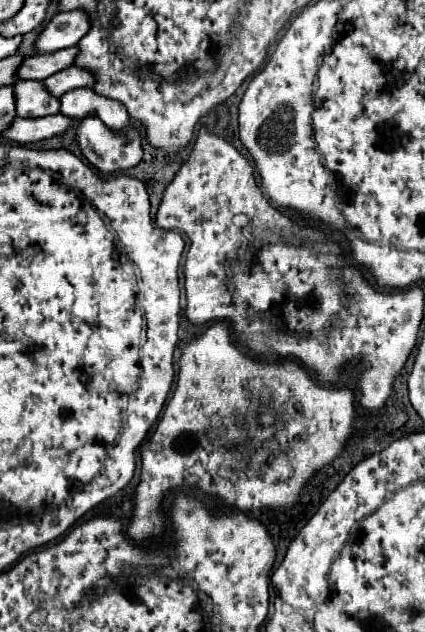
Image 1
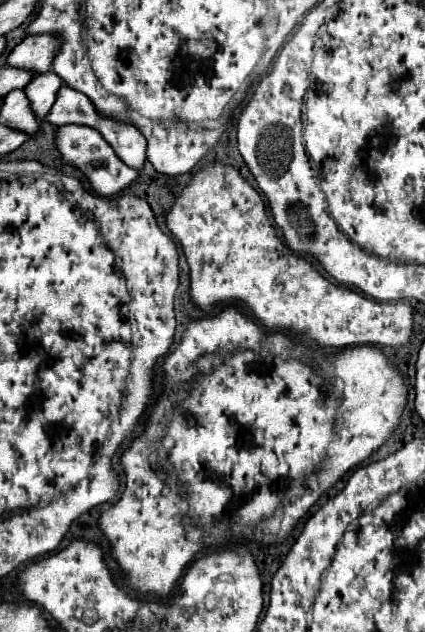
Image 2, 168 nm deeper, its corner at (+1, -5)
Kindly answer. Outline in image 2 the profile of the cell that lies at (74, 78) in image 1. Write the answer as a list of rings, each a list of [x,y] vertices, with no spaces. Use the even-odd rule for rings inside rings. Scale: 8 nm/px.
[[[48,71],[48,73],[36,75],[32,83],[24,87],[24,93],[30,99],[30,107],[36,111],[38,121],[46,119],[50,107],[54,105],[54,97],[62,85],[64,85],[62,79],[58,75],[52,75],[52,71]]]

